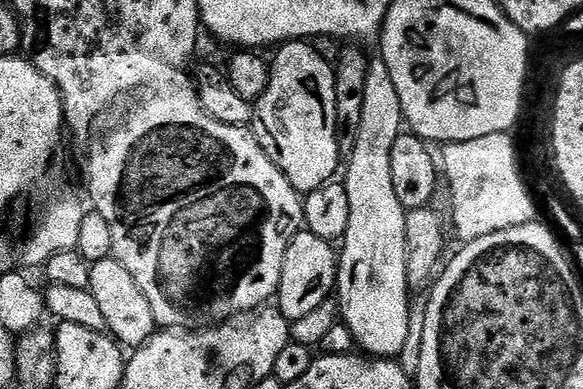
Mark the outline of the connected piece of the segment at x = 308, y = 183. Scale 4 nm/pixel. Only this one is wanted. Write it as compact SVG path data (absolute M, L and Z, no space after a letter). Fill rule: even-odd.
M302 40L287 41L275 49L276 57L271 57L270 71L268 73L268 85L266 90L254 102L252 110L252 122L250 131L256 136L256 141L262 146L262 150L266 150L266 154L270 158L270 162L274 162L274 166L278 166L278 170L282 170L282 174L286 174L286 178L295 186L296 191L301 194L307 194L318 190L323 184L329 183L333 179L332 176L341 171L342 153L338 146L338 138L336 137L336 115L334 114L334 78L336 77L333 65L326 62L326 58L322 58L322 54L318 54L318 50L314 50L311 43Z

